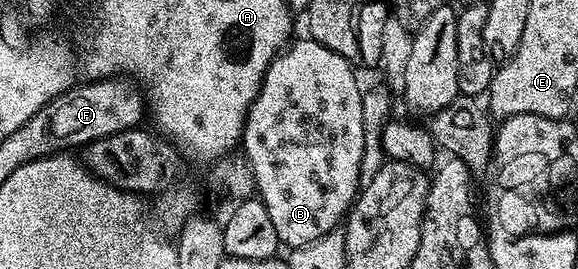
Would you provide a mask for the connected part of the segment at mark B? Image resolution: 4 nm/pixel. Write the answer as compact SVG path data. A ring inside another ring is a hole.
M294 41L265 71L259 93L243 124L241 138L241 153L251 165L258 200L262 201L265 211L269 211L280 246L288 250L313 243L313 239L321 239L321 235L340 228L361 189L359 168L365 151L361 119L364 90L359 89L351 62L316 41Z

